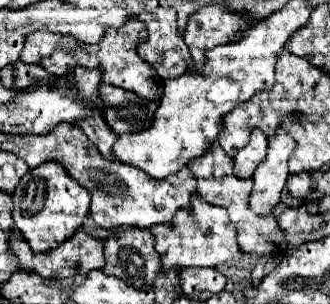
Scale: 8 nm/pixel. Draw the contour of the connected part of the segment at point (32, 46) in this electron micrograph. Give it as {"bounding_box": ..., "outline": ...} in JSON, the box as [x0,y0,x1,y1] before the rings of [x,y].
{"bounding_box":[21,33,77,63],"outline":[[[31,33],[25,39],[25,47],[21,51],[23,63],[39,63],[43,57],[49,57],[55,47],[65,51],[73,51],[77,47],[77,39],[69,35],[55,35],[55,33]]]}

